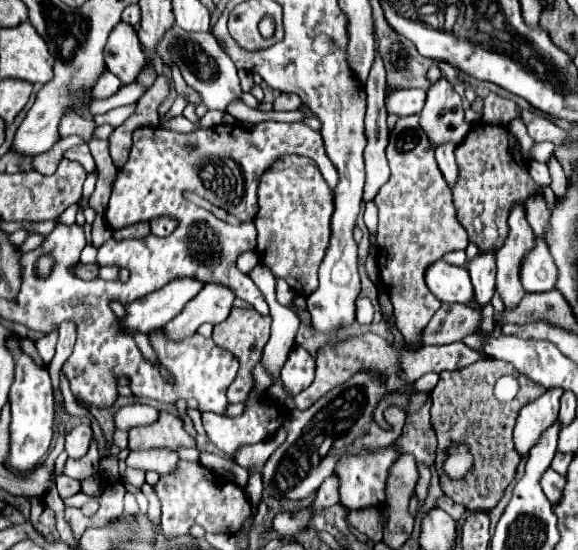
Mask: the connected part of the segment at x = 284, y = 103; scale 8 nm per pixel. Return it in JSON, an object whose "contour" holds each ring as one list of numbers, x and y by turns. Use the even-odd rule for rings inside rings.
{"contour":[[280,94,274,104,272,104,272,110,280,112,280,110,298,110,302,106,302,100,298,100,298,96,294,94]]}

